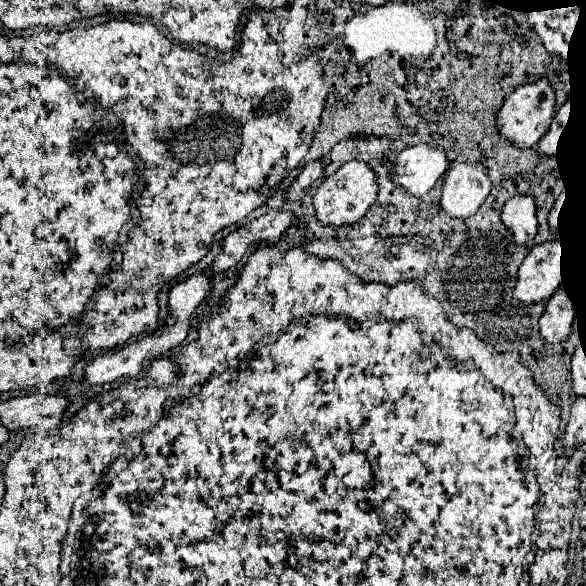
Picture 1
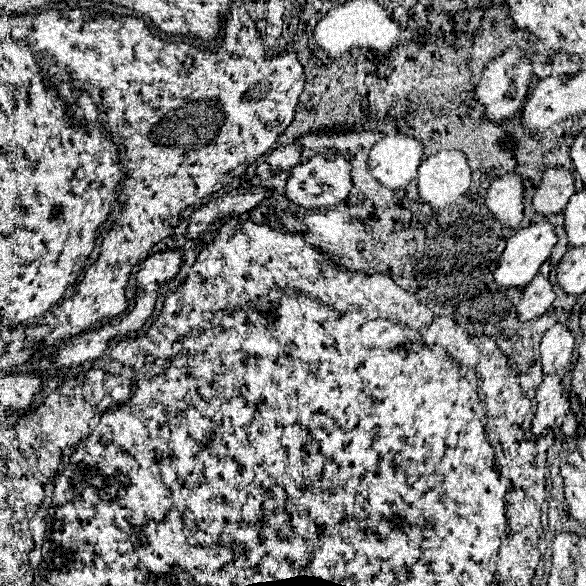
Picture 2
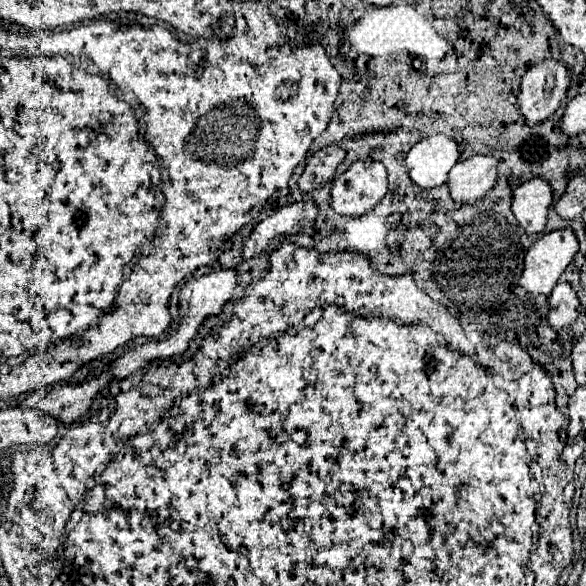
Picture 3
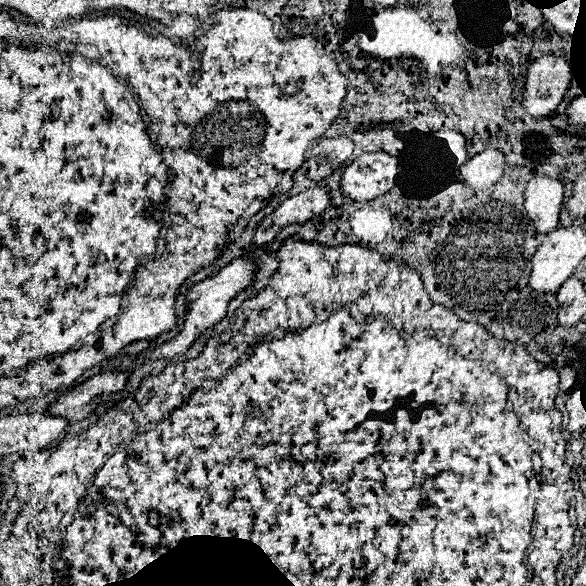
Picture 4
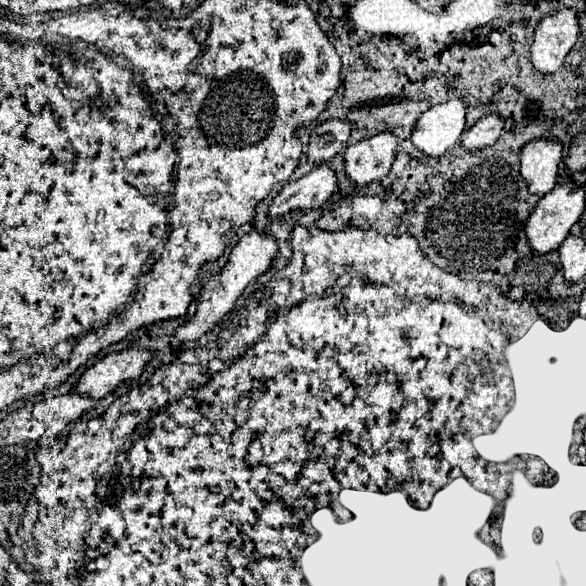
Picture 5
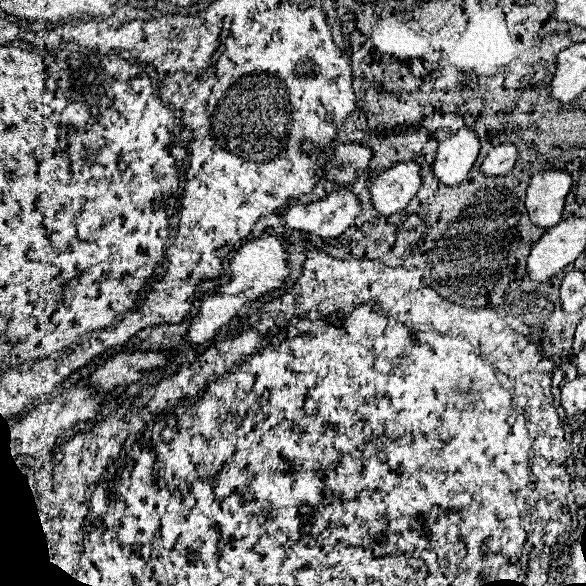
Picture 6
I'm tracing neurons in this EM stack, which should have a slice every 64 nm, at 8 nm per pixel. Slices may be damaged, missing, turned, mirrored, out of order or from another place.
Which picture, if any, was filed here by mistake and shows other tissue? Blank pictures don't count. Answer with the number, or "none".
none

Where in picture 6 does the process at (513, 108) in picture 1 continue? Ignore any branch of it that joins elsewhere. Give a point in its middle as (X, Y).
(576, 67)

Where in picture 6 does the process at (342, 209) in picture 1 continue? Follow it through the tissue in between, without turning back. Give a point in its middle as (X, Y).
(392, 192)

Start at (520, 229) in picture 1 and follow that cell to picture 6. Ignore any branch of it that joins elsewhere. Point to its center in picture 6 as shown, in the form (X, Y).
(547, 191)

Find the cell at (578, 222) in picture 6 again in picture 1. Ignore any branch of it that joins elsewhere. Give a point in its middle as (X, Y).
(539, 275)

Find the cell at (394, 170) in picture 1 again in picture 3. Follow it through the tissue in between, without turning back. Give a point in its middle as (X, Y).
(429, 161)

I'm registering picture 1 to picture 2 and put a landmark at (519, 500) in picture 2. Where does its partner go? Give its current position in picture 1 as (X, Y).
(550, 504)

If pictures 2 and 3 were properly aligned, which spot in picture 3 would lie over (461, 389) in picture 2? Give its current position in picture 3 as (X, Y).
(491, 400)

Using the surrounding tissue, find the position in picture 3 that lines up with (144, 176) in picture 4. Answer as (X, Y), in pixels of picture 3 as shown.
(144, 175)

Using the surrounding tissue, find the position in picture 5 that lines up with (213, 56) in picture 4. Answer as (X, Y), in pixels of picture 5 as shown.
(213, 30)

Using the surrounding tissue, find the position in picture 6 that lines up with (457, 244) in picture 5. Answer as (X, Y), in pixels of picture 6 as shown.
(460, 278)

